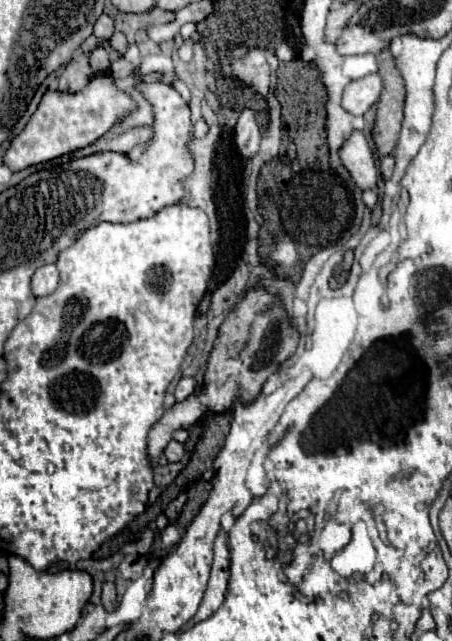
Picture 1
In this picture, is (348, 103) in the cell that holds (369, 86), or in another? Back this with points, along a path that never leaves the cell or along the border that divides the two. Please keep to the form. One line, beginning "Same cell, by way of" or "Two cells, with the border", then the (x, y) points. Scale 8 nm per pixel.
Same cell, by way of (358, 96)

